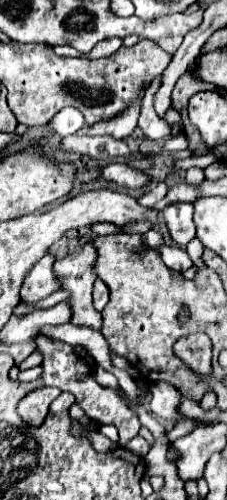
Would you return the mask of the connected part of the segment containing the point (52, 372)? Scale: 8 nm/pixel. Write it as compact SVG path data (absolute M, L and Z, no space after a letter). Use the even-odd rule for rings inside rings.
M39 336L37 338L37 352L43 356L43 362L41 362L43 374L39 376L43 386L55 386L55 388L59 388L63 392L73 394L75 402L83 408L87 418L91 418L93 422L99 422L99 424L117 426L121 442L127 442L127 440L131 440L131 438L135 438L139 434L139 430L141 430L139 416L127 408L127 404L119 398L119 394L115 390L103 388L103 386L97 384L89 364L75 354L73 346L69 346L65 342L59 342L59 340L45 342L45 336Z

